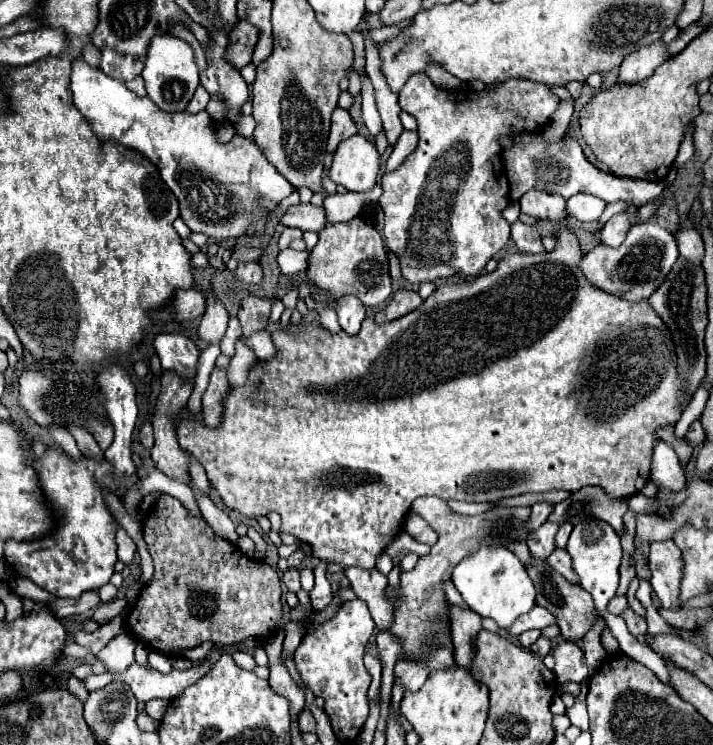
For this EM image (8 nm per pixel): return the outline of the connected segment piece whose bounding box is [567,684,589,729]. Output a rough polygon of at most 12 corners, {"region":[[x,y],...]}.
{"region":[[581,684],[567,717],[579,729],[589,727],[586,705],[588,685]]}

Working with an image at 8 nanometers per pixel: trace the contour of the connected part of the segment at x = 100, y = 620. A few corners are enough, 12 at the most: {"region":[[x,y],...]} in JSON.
{"region":[[123,597],[95,609],[93,621],[101,627],[123,611]]}

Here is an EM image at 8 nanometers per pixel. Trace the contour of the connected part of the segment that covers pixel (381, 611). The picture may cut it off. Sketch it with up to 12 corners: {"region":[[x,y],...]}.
{"region":[[347,567],[355,595],[367,601],[379,631],[391,625],[387,577]]}

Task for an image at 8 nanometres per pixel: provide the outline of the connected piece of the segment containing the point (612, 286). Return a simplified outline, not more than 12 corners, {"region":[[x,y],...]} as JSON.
{"region":[[659,223],[617,249],[593,247],[581,271],[627,301],[647,299],[679,253]]}

